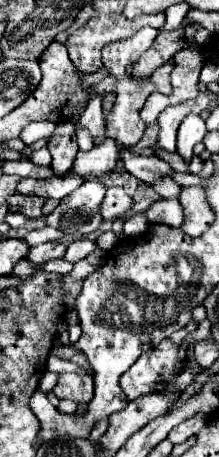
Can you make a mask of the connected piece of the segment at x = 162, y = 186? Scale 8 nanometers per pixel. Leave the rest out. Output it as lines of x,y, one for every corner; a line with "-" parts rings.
162,177
162,179
158,179
158,181
154,183
154,191
156,191
160,197
178,199
178,197
180,197
182,187
180,187
174,179
170,179
170,177

